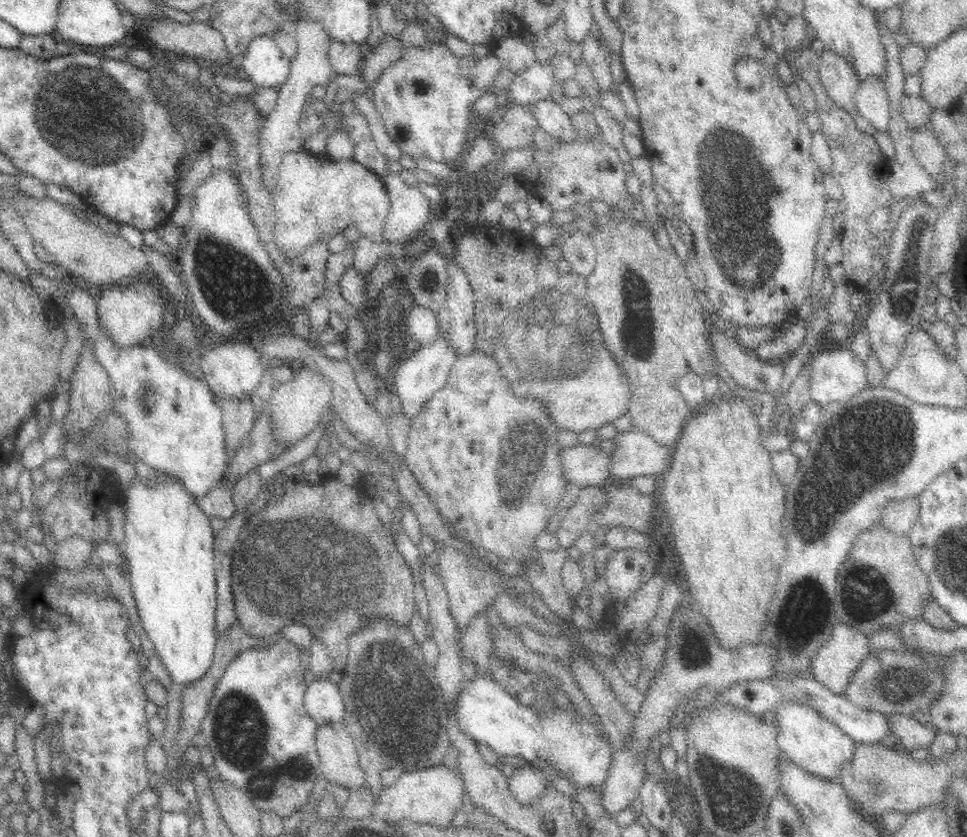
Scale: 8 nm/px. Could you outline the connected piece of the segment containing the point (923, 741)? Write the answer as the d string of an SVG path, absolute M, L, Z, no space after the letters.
M896 714L890 715L892 734L899 738L899 747L908 752L929 749L939 730L930 722L922 723L913 716Z

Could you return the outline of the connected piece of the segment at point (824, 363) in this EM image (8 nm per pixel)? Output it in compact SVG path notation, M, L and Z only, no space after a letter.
M828 349L821 351L814 364L810 376L810 396L823 407L830 403L843 403L862 392L867 387L865 363L858 361L857 357L848 349Z

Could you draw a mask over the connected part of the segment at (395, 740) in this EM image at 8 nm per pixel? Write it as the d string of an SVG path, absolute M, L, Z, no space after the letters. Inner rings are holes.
M387 616L370 618L369 623L364 624L364 628L358 628L352 636L348 637L347 663L342 665L340 669L342 677L337 682L338 690L340 691L341 698L345 704L345 713L342 721L345 723L350 736L352 737L354 746L356 747L359 765L362 767L365 782L369 789L372 791L374 798L377 797L378 791L381 789L380 774L384 770L391 772L414 772L432 768L436 765L444 764L447 761L446 748L450 746L450 735L448 735L448 709L446 709L446 699L442 695L440 683L436 678L434 668L432 668L422 656L421 644L416 641L412 631L408 626L400 625L396 621L389 620Z

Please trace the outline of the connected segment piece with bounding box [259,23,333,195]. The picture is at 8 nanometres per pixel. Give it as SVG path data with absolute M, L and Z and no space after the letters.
M298 23L294 32L297 41L297 54L289 66L287 79L279 86L279 96L272 112L265 117L264 126L259 138L259 175L260 184L272 194L279 182L280 167L288 152L303 150L303 140L299 121L302 109L308 105L308 96L314 92L316 86L323 86L325 90L331 83L333 72L328 61L328 38L320 25L312 23Z

